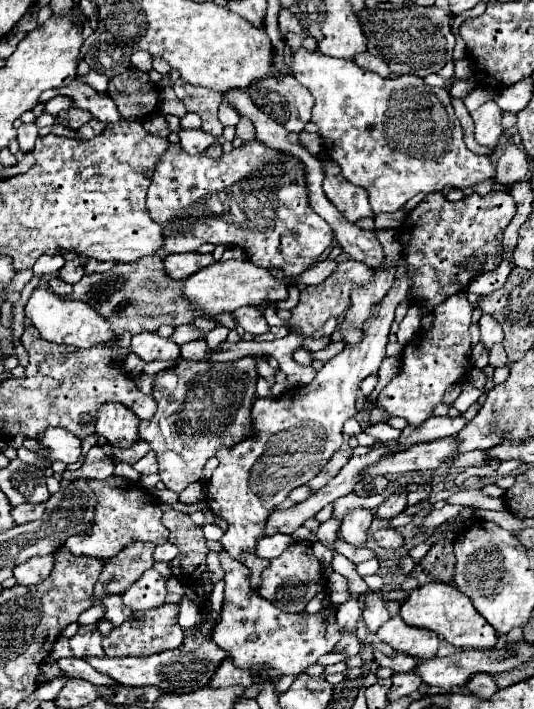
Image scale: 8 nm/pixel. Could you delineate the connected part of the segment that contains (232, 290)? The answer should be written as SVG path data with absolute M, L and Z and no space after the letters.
M226 260L214 262L196 274L188 276L182 286L184 298L190 306L198 306L204 318L216 318L224 312L234 312L242 306L256 306L270 300L284 300L288 296L288 286L276 278L272 278L264 268L254 266L250 260Z

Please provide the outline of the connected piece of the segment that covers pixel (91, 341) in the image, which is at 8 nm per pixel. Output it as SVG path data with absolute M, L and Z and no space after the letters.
M38 286L32 292L30 300L24 306L24 316L40 332L44 340L56 342L56 344L72 344L78 348L90 348L90 346L96 346L98 342L114 338L114 334L110 334L110 324L98 312L94 312L86 302L58 298L54 292L50 292L44 286Z

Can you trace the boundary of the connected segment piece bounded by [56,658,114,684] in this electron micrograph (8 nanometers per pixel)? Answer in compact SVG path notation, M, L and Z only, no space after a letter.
M60 658L58 662L58 668L66 672L66 676L80 676L80 678L86 678L88 682L92 684L110 684L114 682L112 678L106 678L104 674L100 676L88 662L84 662L82 658Z

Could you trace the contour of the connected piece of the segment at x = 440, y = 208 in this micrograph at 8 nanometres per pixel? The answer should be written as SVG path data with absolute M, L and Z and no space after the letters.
M492 190L488 194L470 194L458 202L446 200L440 192L428 194L404 224L396 230L406 258L412 286L408 302L422 302L426 310L434 310L452 294L464 292L474 276L496 270L502 262L502 232L516 214L510 192Z

